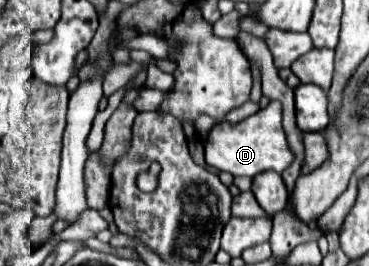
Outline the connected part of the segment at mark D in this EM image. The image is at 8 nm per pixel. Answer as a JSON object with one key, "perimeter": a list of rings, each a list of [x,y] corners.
{"perimeter":[[[277,100],[269,102],[267,108],[261,108],[257,114],[245,118],[243,122],[215,126],[205,140],[207,164],[233,176],[253,178],[267,170],[275,170],[281,174],[285,168],[291,166],[293,158],[295,154],[289,148],[287,134],[283,130],[283,106]]]}

